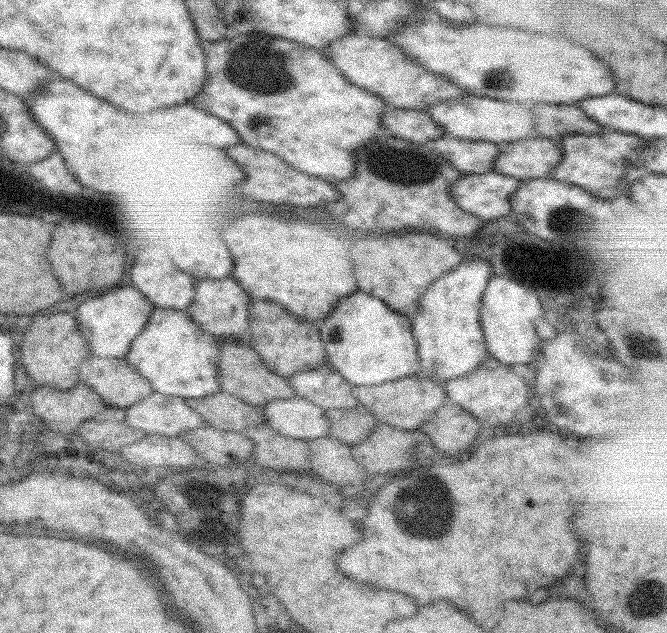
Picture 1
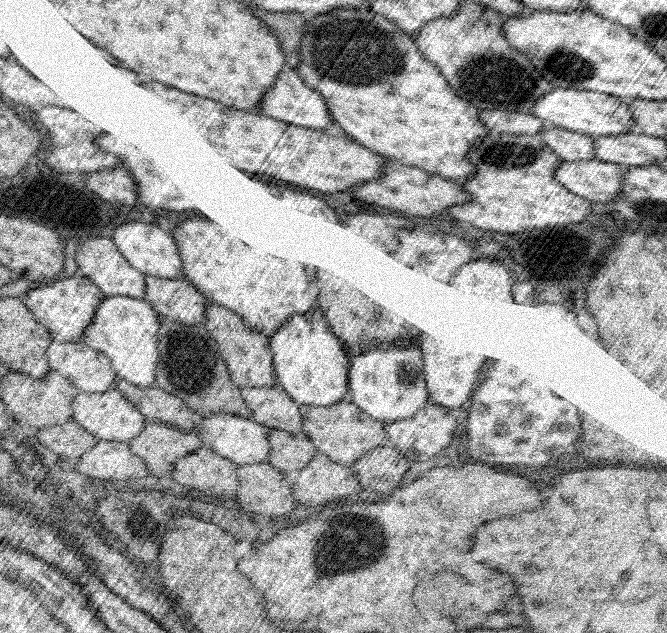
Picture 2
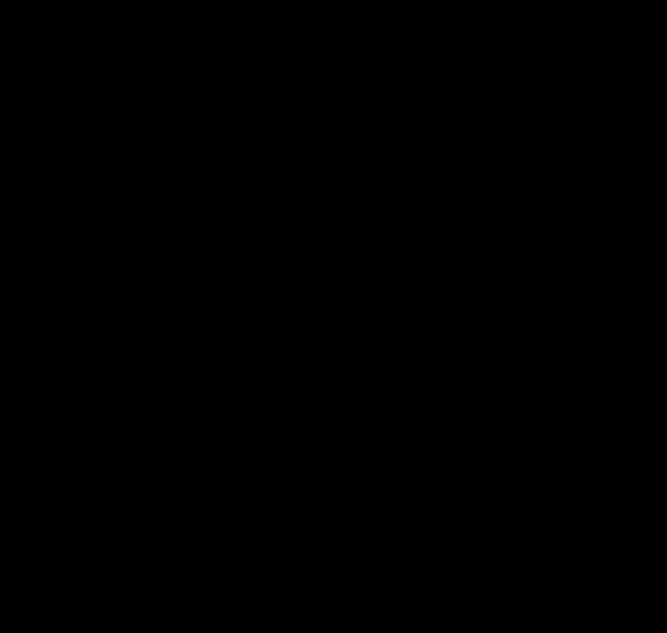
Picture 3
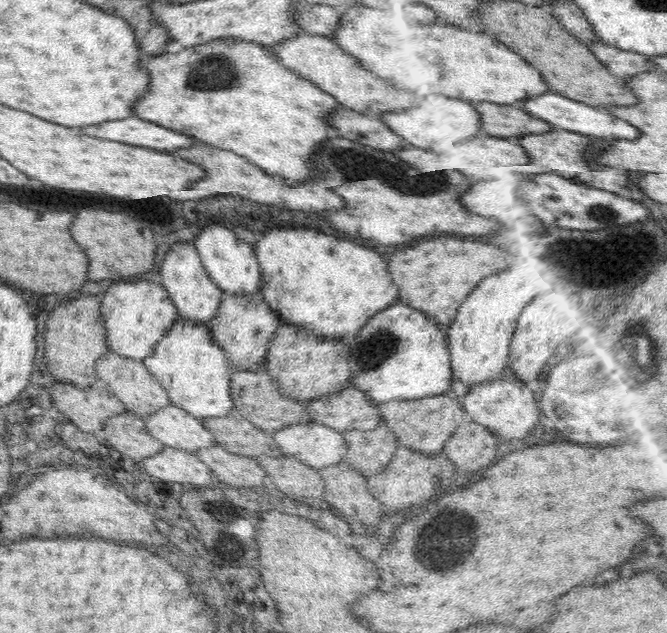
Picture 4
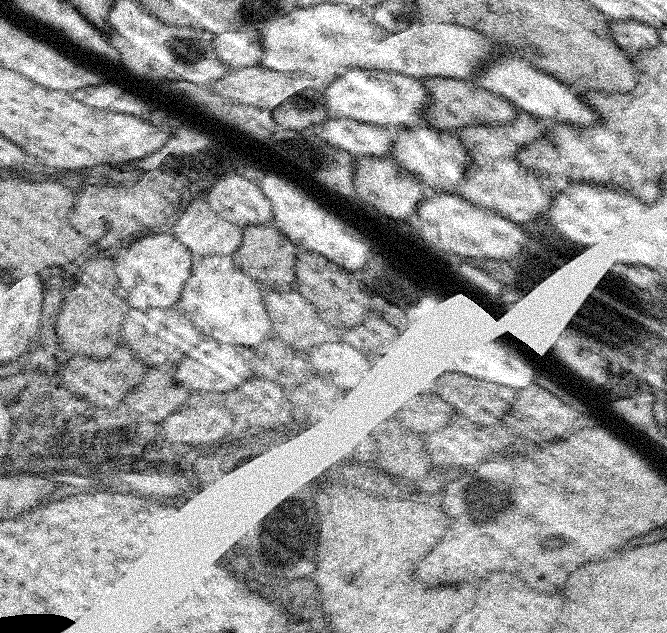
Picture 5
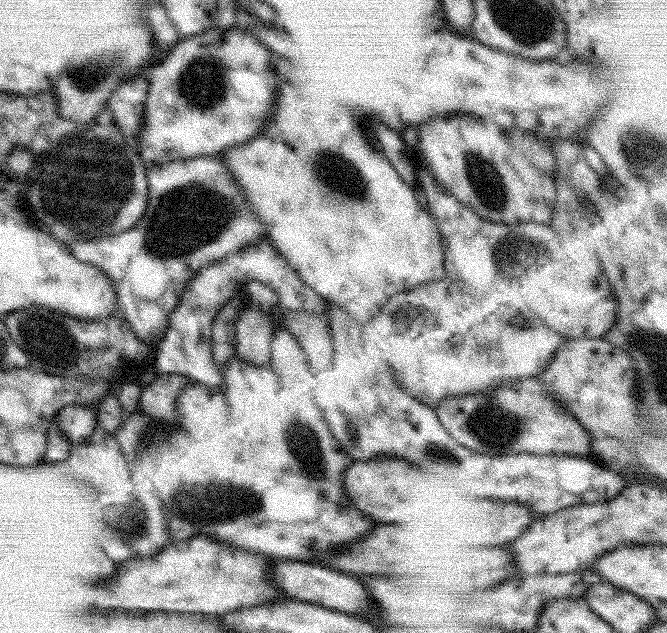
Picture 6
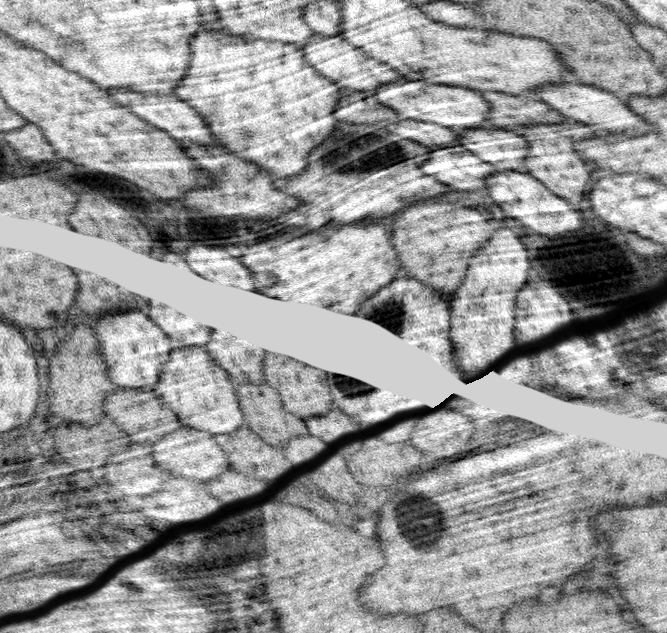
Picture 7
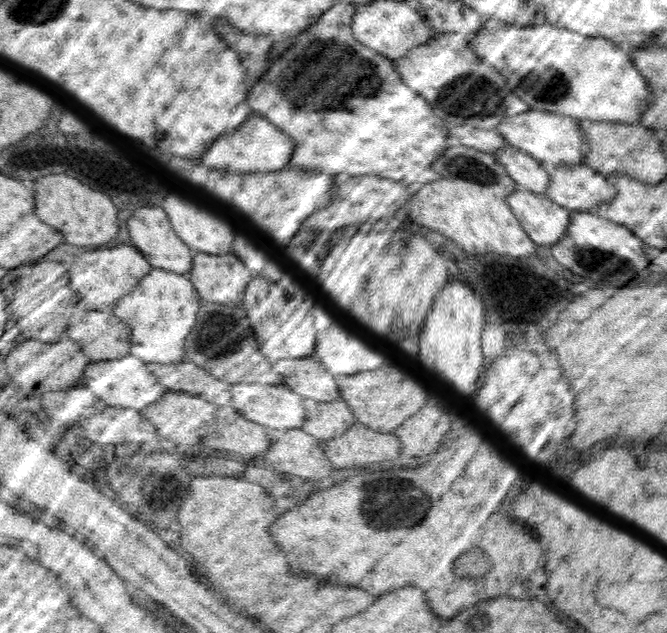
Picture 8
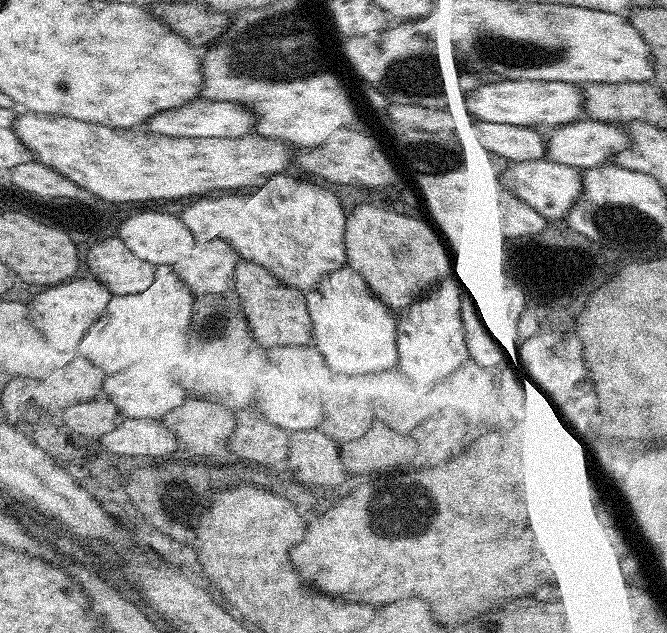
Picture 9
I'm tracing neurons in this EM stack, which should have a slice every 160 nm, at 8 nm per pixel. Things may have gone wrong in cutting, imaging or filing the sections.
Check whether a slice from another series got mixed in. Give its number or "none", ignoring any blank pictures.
6

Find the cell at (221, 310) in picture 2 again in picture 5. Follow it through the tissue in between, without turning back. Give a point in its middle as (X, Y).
(336, 293)

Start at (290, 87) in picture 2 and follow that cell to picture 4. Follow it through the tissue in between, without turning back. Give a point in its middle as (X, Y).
(133, 131)

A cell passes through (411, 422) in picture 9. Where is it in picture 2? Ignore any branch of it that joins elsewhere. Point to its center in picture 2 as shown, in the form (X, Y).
(344, 433)

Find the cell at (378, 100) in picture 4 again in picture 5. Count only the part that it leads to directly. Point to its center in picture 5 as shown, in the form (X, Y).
(250, 86)

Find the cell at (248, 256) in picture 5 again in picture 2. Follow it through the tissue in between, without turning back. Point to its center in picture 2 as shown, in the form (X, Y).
(174, 299)

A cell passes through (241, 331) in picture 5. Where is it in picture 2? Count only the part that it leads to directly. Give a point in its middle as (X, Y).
(125, 332)

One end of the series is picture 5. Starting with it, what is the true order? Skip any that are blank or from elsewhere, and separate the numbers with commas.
5, 7, 4, 1, 9, 8, 2

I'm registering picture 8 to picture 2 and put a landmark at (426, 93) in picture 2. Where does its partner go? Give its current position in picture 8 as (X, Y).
(419, 113)

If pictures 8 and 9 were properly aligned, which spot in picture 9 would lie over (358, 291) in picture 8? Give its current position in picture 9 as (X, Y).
(378, 254)

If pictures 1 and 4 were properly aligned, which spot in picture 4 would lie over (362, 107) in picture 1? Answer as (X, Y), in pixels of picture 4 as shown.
(344, 110)

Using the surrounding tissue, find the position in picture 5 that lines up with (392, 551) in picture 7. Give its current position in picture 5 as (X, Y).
(439, 524)

